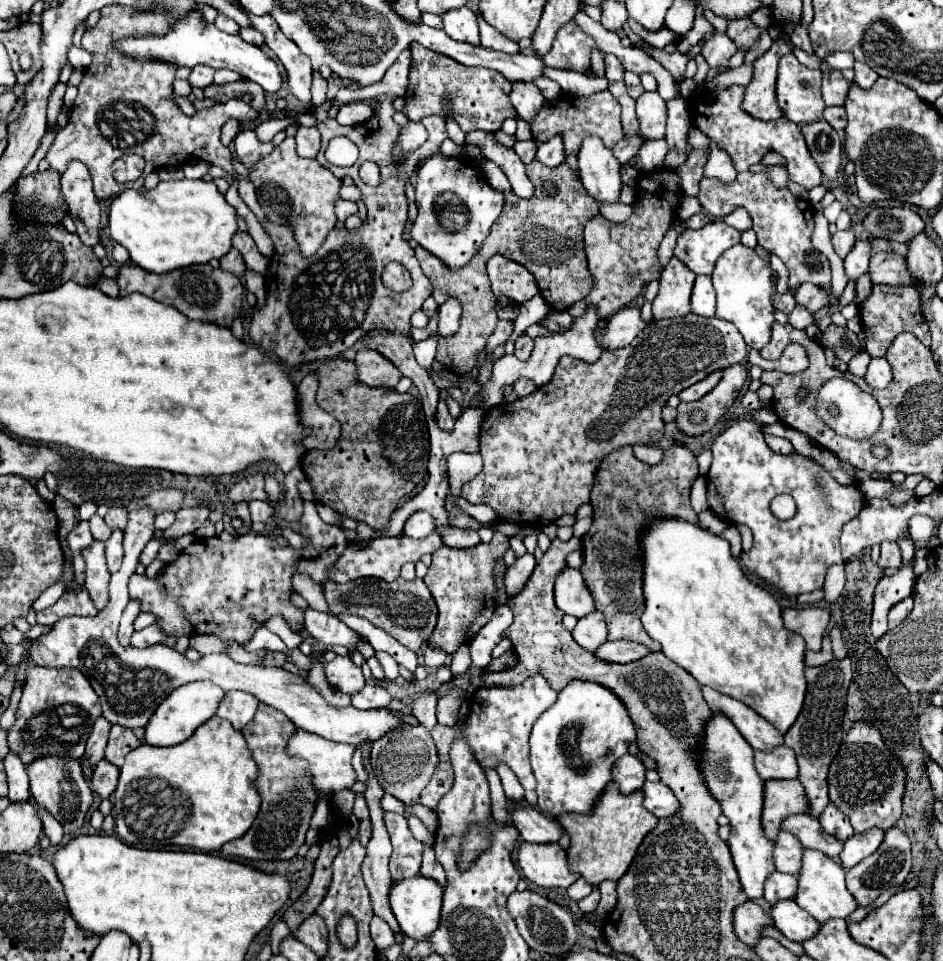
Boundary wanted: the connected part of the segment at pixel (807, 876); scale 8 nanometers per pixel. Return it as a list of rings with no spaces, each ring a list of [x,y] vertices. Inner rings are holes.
[[[805,850],[805,854],[803,854],[803,868],[799,874],[799,890],[797,890],[795,902],[803,910],[807,910],[819,924],[823,924],[831,918],[849,918],[851,912],[857,908],[855,898],[845,888],[843,866],[837,864],[835,860],[831,860],[829,856],[815,852],[815,850]]]

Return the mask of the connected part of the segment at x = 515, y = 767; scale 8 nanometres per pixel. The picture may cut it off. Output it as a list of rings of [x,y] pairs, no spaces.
[[[541,674],[527,678],[521,686],[481,688],[481,702],[475,696],[469,700],[469,714],[463,724],[463,734],[475,762],[483,770],[507,764],[525,788],[525,800],[531,806],[537,806],[537,794],[535,776],[529,764],[529,734],[531,726],[535,724],[535,718],[539,718],[543,710],[553,706],[555,698],[557,692],[547,684],[547,680]]]

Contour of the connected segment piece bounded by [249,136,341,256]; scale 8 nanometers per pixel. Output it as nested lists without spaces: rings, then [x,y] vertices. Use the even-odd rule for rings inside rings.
[[[287,136],[279,146],[275,146],[269,156],[261,158],[261,162],[251,166],[249,178],[255,184],[257,198],[265,216],[277,224],[291,224],[295,228],[295,238],[301,246],[301,254],[315,254],[331,232],[331,228],[335,228],[337,224],[333,208],[335,200],[339,198],[341,180],[335,178],[331,170],[319,166],[319,162],[297,156],[295,138],[291,136]]]

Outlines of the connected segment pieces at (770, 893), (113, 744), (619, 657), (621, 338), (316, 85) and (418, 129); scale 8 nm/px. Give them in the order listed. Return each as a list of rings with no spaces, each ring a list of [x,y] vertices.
[[[773,872],[765,882],[763,898],[771,906],[779,900],[795,900],[795,888],[797,888],[797,876]]]
[[[111,726],[109,744],[107,744],[107,750],[105,750],[105,760],[121,768],[125,756],[131,750],[135,750],[137,746],[139,746],[139,740],[133,734],[133,730],[127,730],[123,726]]]
[[[617,640],[617,642],[605,642],[603,646],[599,646],[599,650],[595,652],[597,658],[605,660],[605,662],[615,662],[615,664],[629,664],[635,662],[643,656],[647,656],[651,650],[647,650],[647,646],[641,646],[637,642],[629,642],[629,640]]]
[[[621,308],[617,314],[607,318],[607,328],[601,336],[599,346],[603,350],[617,350],[625,348],[643,328],[647,322],[641,318],[639,308]]]
[[[313,70],[311,94],[313,94],[313,104],[315,106],[321,106],[325,102],[325,96],[327,96],[327,80],[321,76],[319,70]]]
[[[397,112],[393,116],[393,120],[401,126],[401,135],[393,149],[393,160],[397,164],[403,164],[407,153],[418,149],[427,140],[427,130],[425,130],[425,126],[421,122],[407,120],[401,112]]]

